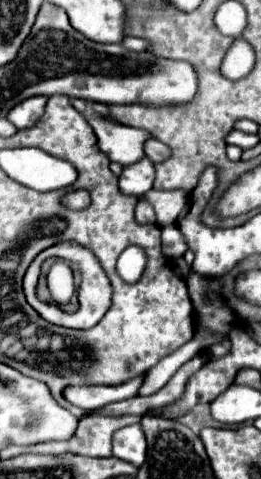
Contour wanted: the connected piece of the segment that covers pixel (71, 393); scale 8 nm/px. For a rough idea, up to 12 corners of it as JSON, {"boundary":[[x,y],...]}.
{"boundary":[[145,376],[122,385],[68,387],[64,397],[88,413],[137,395]]}

